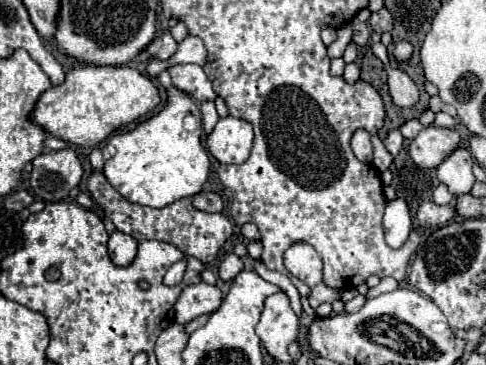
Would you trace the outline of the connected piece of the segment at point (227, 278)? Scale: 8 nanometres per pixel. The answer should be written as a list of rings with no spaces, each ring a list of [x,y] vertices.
[[[229,254],[229,256],[219,264],[219,278],[221,278],[223,282],[231,282],[241,270],[243,270],[243,260],[237,258],[235,254]]]

